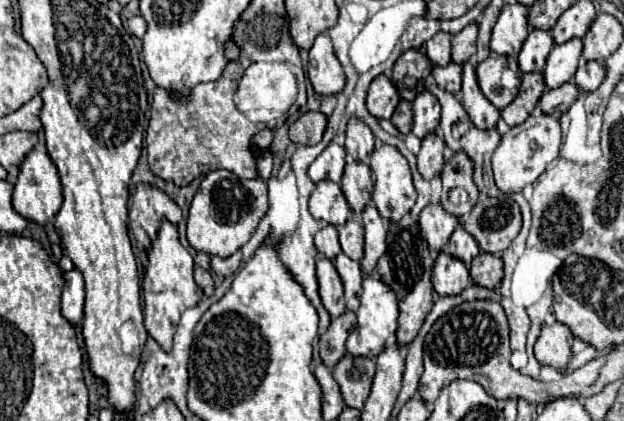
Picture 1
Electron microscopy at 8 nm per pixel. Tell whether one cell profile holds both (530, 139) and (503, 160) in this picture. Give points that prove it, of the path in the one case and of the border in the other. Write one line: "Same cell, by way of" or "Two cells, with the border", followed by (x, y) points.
Same cell, by way of (516, 148)

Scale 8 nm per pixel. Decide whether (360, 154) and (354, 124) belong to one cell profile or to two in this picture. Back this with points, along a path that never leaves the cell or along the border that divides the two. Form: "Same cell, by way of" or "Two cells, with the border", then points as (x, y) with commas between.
Same cell, by way of (362, 149)

